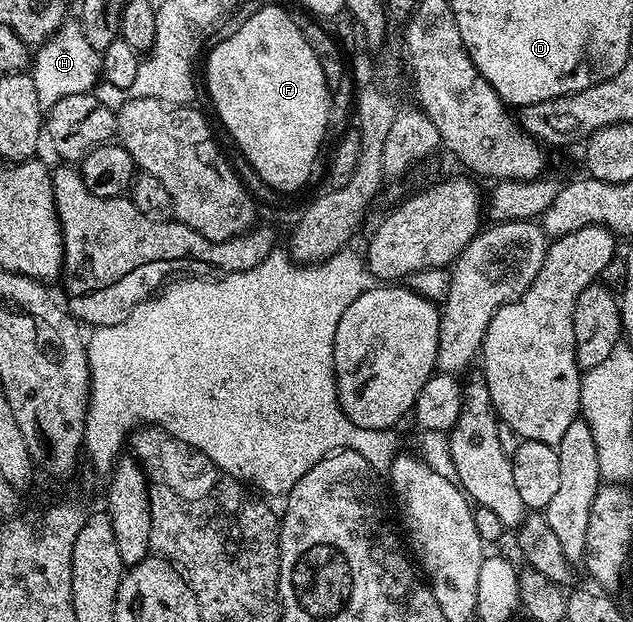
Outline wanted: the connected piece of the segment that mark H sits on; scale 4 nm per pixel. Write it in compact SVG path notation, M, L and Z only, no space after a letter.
M64 21L55 28L54 33L41 44L39 51L34 52L29 73L33 77L33 85L37 85L37 97L44 109L50 109L61 101L61 97L86 95L94 92L103 74L103 57L100 51L93 49L81 33L81 25L77 21Z

